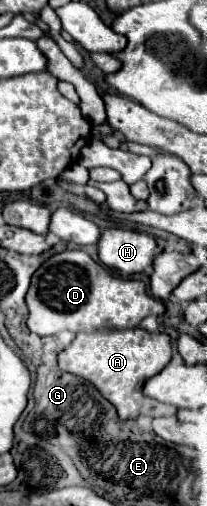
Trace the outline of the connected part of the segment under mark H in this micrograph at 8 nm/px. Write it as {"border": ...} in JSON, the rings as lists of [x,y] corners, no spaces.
{"border":[[[105,229],[101,235],[99,259],[121,277],[153,271],[157,243],[151,235],[131,229]]]}

